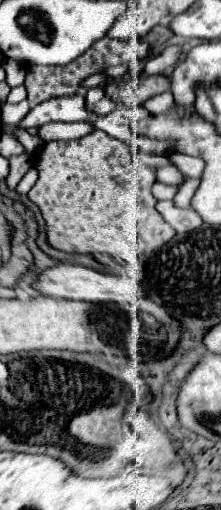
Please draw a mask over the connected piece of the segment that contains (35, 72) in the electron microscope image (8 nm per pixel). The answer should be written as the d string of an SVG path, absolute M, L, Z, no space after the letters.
M104 37L100 41L96 41L80 59L72 61L70 65L66 67L42 67L42 65L34 65L28 69L26 73L26 89L28 89L28 101L30 101L30 107L36 107L38 103L42 101L48 101L48 99L54 99L54 97L64 97L64 95L72 95L72 93L78 93L80 89L80 83L94 75L94 73L102 73L106 67L114 67L114 65L122 65L122 63L128 63L134 55L138 55L140 59L146 59L146 55L150 55L150 45L146 43L140 43L140 45L134 45L130 41L116 41L116 39L110 39L110 37Z

